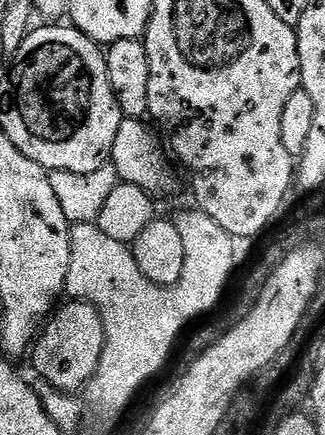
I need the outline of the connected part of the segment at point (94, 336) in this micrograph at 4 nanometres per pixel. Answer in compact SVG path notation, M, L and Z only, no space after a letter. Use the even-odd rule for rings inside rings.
M75 299L67 303L69 305L61 304L51 314L38 340L31 346L30 358L32 357L33 367L40 372L39 380L72 395L77 392L75 389L83 390L95 375L103 353L104 331L103 321L95 306Z

